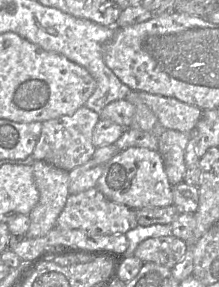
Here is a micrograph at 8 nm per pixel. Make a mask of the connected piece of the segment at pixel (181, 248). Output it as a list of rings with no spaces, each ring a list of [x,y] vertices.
[[[173,236],[148,238],[134,251],[134,256],[143,263],[152,262],[172,269],[187,251],[187,242]]]

